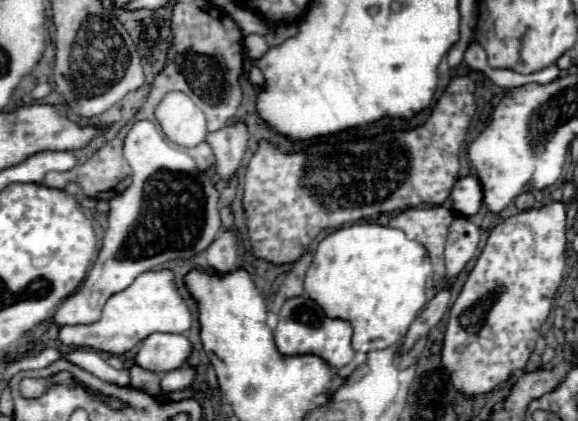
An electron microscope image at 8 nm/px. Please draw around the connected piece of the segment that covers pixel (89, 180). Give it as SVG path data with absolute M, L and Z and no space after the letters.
M128 128L120 130L120 134L118 134L114 140L106 142L86 164L80 164L80 166L72 168L70 172L62 172L62 174L60 174L60 172L50 172L50 174L46 176L46 180L44 180L44 184L50 186L50 188L64 188L68 182L74 182L74 184L78 184L78 186L82 188L84 196L88 196L88 198L98 198L98 200L104 198L104 192L108 192L108 194L110 194L110 192L120 194L120 192L130 184L130 176L132 176L130 166L128 166L128 162L124 160L124 154L122 154L122 144L124 144L126 132L128 132Z

